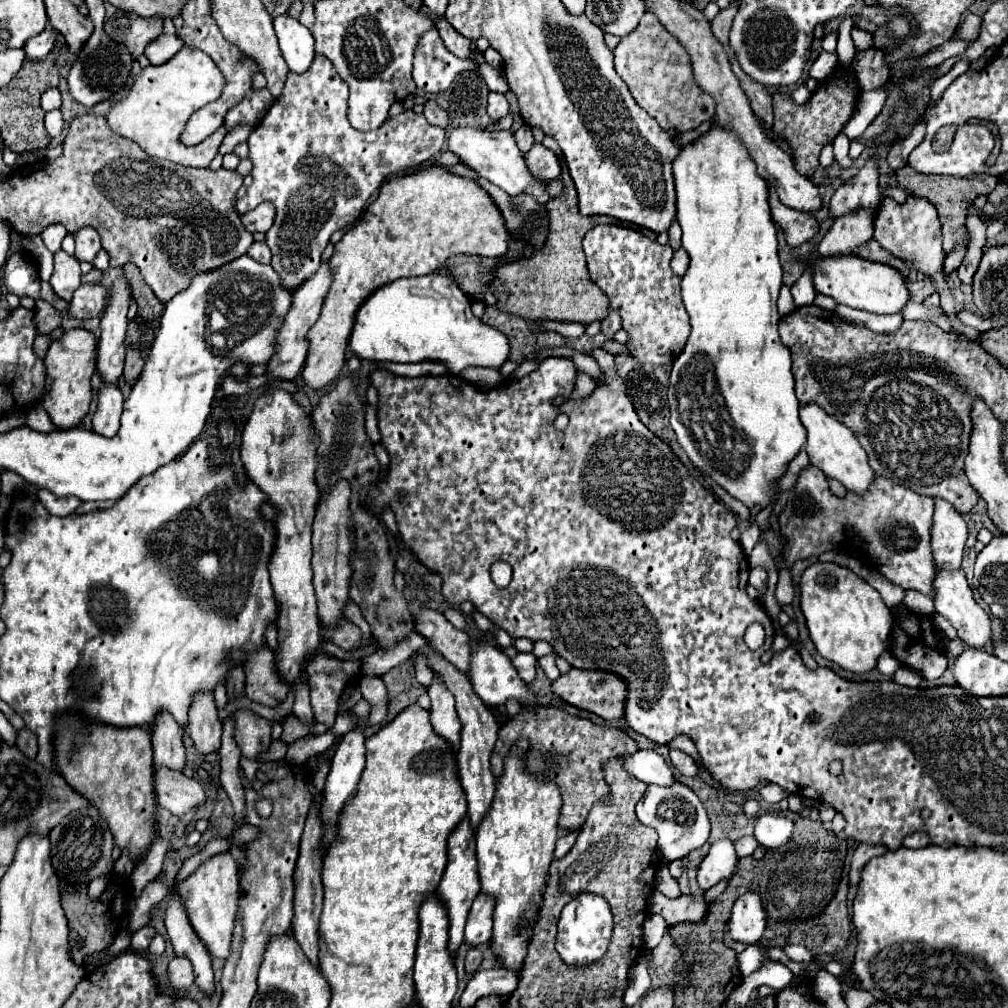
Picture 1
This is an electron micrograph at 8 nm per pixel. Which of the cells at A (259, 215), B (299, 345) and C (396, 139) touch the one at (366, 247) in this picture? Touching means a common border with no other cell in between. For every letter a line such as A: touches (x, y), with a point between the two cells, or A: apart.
A: apart
B: touches (318, 316)
C: touches (356, 222)

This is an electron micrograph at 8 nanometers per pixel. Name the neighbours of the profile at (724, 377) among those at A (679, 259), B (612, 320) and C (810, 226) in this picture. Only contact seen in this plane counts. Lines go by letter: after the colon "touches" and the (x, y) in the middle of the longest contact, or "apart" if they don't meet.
A: touches (689, 260)
B: apart
C: touches (769, 205)

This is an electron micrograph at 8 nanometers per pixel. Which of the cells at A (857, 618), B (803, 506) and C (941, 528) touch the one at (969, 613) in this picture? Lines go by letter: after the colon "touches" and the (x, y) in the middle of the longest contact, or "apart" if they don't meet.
A: apart
B: touches (933, 583)
C: touches (948, 569)

